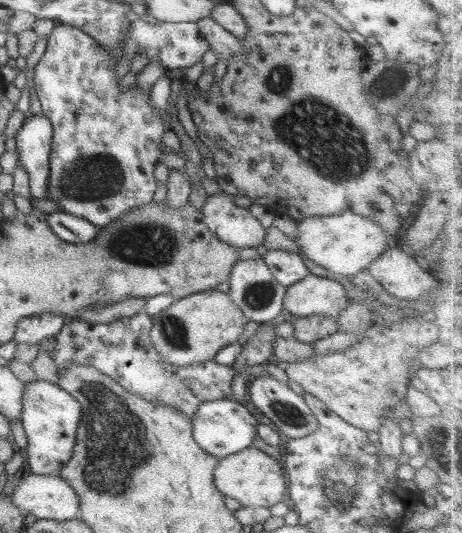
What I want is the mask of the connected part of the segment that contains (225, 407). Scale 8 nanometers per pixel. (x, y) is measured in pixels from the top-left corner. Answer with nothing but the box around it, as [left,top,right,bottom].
[192,399,258,459]

